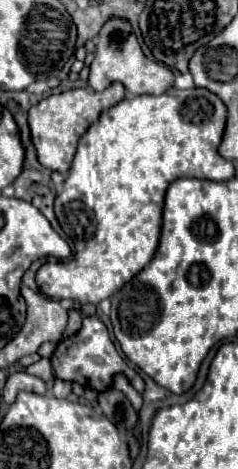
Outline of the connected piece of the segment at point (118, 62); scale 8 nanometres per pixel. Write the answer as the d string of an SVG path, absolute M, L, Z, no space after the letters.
M110 20L98 34L98 46L96 46L96 58L90 64L90 78L88 84L94 90L104 90L112 82L122 82L132 94L164 94L168 88L174 86L174 74L168 66L158 64L154 60L148 60L132 34L132 28L126 24L126 20Z

